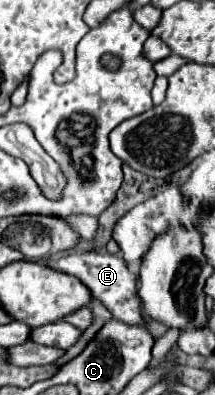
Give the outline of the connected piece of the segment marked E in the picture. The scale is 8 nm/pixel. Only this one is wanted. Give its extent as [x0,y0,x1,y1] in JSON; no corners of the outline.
[49,252,147,328]

